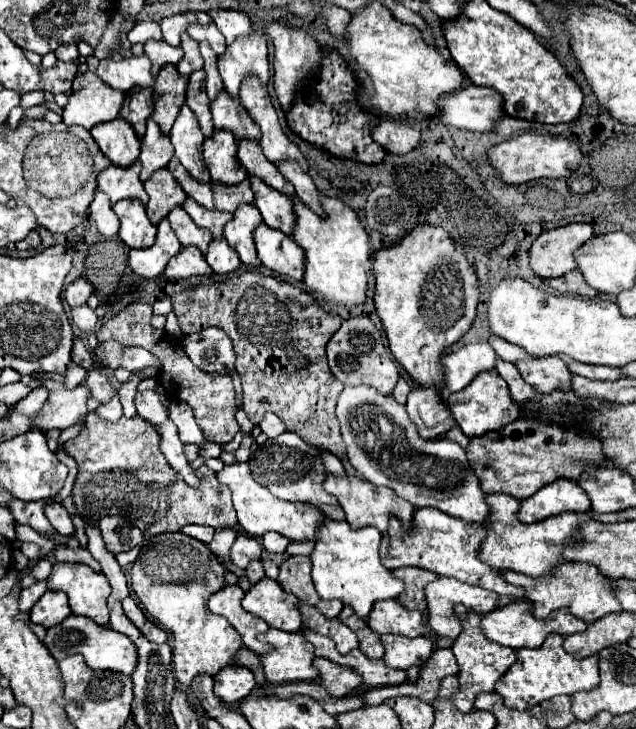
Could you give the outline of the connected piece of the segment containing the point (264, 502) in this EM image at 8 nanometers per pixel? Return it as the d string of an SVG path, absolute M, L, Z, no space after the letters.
M248 464L224 466L216 476L222 484L226 484L232 490L232 502L234 502L234 508L238 512L238 524L250 536L262 538L266 532L278 532L278 534L290 538L292 542L296 542L296 540L314 540L316 528L324 518L324 514L318 508L314 508L310 504L300 504L300 502L294 504L294 502L278 500L276 496L272 496L264 486L260 486L252 478Z

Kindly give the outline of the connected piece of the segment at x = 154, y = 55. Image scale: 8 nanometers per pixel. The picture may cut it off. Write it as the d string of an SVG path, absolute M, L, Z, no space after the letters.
M150 40L144 44L144 54L152 60L152 76L156 76L164 64L178 64L178 60L182 58L182 48L170 46L164 40Z

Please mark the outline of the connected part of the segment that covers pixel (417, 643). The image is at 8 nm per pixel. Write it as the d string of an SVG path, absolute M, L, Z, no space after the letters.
M386 634L386 636L380 636L380 640L386 650L382 660L388 664L388 668L396 668L396 670L422 666L434 650L430 638L406 638L406 636Z

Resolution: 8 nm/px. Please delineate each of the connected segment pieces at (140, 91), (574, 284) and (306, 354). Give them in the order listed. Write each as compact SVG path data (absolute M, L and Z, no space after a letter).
M134 88L126 92L120 118L130 122L138 134L138 138L144 136L146 120L152 116L154 102L152 102L152 88Z
M572 270L560 278L548 278L548 280L544 280L544 284L548 288L556 290L558 294L574 294L574 296L584 296L584 298L598 296L598 292L586 284L584 276L578 270Z
M258 272L230 274L220 282L200 284L194 288L174 292L170 300L172 298L174 298L172 308L184 334L194 334L194 332L206 330L208 326L218 326L226 330L226 334L230 336L236 352L236 372L244 388L244 398L242 398L244 412L252 424L258 424L266 412L274 412L282 418L288 432L298 434L308 444L330 450L338 458L346 458L346 448L334 414L336 400L344 384L330 372L330 366L326 360L326 344L342 324L342 318L338 314L326 312L320 306L320 302L312 294L304 292L300 286L274 276L264 276Z

